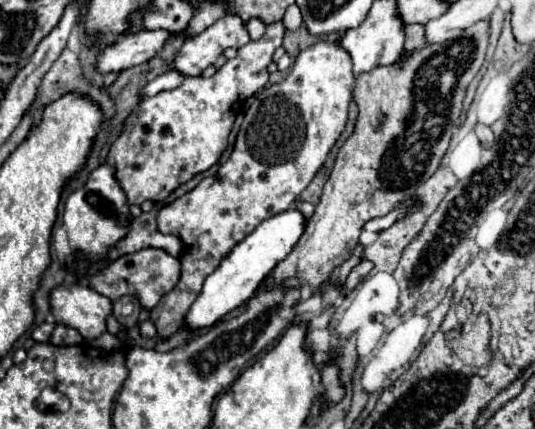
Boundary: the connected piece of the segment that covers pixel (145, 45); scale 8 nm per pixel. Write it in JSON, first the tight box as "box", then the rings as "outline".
{"box":[98,30,172,72],"outline":[[[140,30],[138,34],[128,34],[114,46],[104,46],[100,50],[98,72],[122,72],[138,66],[154,58],[170,40],[170,36],[172,34],[168,30]]]}

